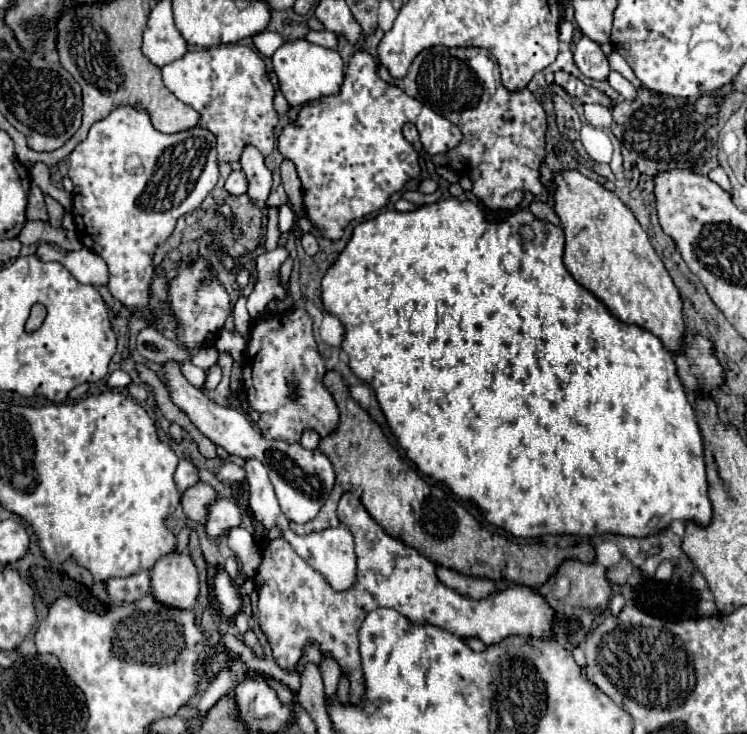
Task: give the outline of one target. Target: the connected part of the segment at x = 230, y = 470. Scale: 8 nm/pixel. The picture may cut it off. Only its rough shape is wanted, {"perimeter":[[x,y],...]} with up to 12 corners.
{"perimeter":[[228,460],[216,472],[222,484],[244,478],[244,470]]}

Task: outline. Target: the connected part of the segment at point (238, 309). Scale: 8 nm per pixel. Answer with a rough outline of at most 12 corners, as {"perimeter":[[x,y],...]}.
{"perimeter":[[243,295],[234,307],[235,329],[248,337],[253,319],[246,309]]}

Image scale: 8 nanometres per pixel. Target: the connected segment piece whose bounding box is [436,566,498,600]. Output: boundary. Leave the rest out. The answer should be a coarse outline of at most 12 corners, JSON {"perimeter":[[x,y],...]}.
{"perimeter":[[436,566],[442,584],[474,600],[498,592],[496,582]]}

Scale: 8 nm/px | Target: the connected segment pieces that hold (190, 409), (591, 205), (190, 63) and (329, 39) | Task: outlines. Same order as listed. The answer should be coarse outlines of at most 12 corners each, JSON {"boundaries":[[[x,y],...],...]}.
{"boundaries":[[[168,362],[172,400],[230,456],[268,468],[288,520],[308,522],[334,488],[332,462],[266,438]],[[554,170],[564,264],[678,352],[682,302],[634,214]],[[248,46],[190,50],[164,86],[200,116],[218,160],[274,148],[278,114]],[[308,32],[306,40],[324,46],[338,48],[336,32]]]}

